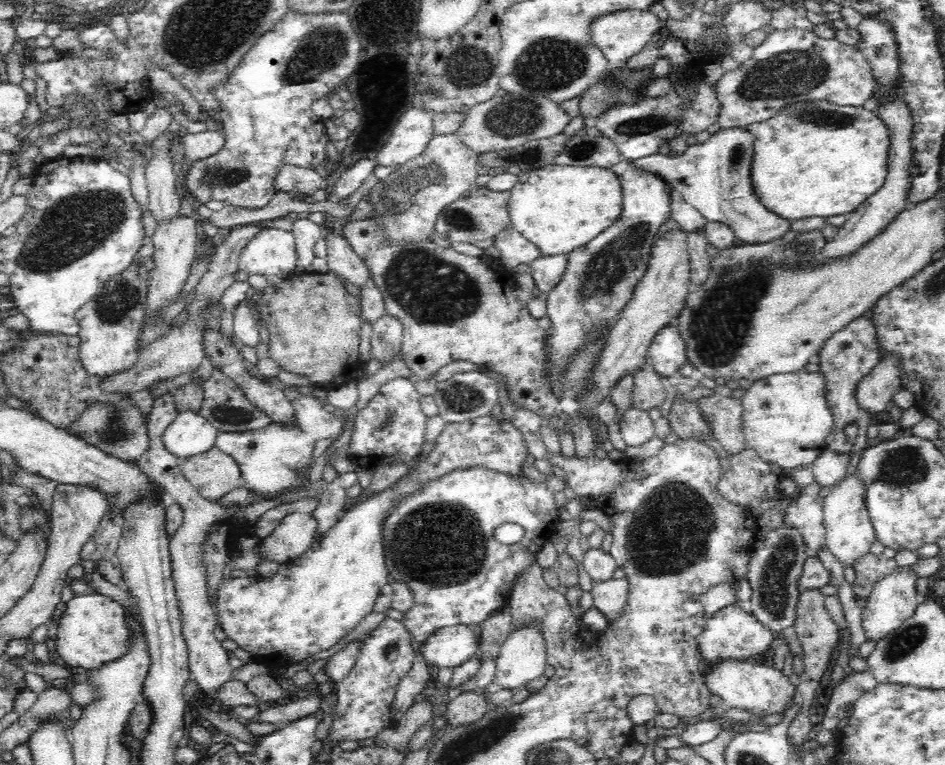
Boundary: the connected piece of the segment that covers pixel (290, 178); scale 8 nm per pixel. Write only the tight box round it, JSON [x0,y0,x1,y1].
[272,164,331,196]

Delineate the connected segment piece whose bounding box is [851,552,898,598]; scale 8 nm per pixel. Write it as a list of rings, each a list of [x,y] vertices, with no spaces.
[[[868,552],[861,558],[856,558],[853,564],[856,578],[852,580],[851,589],[857,597],[866,598],[872,592],[875,582],[886,574],[892,574],[897,567],[895,558]]]

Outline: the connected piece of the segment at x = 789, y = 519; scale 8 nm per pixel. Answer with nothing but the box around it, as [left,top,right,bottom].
[784,485,828,556]

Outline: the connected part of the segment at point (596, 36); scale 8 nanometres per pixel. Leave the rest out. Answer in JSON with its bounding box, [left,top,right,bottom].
[593,10,662,70]

